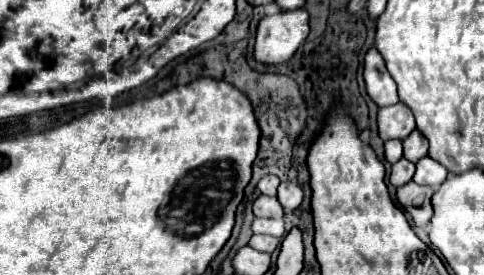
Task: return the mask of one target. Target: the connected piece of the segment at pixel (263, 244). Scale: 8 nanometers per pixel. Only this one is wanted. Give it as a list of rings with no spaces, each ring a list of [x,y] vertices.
[[[251,236],[249,246],[255,248],[255,250],[259,250],[259,252],[271,254],[271,252],[279,246],[279,242],[281,242],[281,240],[275,238],[275,236]]]

